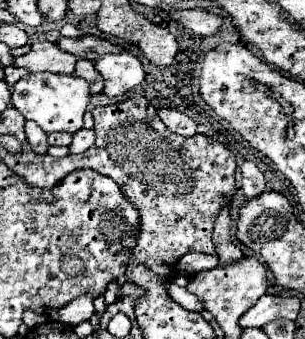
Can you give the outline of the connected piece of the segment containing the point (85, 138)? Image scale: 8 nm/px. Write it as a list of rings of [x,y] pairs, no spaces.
[[[80,129],[72,135],[72,143],[70,143],[70,153],[82,153],[86,151],[96,139],[94,129]]]

